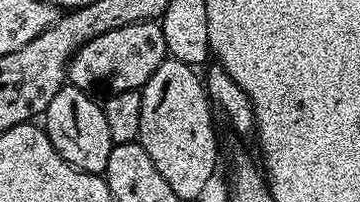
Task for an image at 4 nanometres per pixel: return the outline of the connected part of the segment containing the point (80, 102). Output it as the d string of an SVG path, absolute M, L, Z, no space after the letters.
M69 83L48 103L44 114L44 128L50 136L52 147L70 165L83 169L85 173L105 174L108 167L108 155L114 150L114 140L108 135L108 122L104 120L101 104L90 98L84 89L77 89Z

